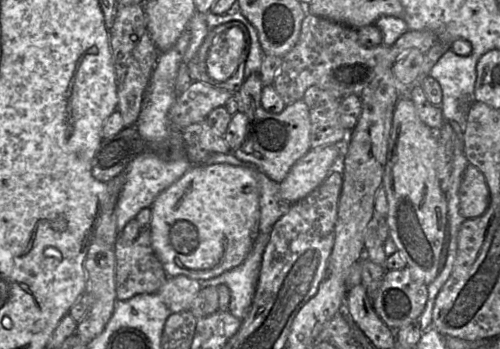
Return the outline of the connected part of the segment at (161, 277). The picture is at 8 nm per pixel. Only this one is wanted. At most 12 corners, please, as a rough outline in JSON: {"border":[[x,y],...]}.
{"border":[[149,228],[114,245],[116,297],[157,293],[169,277]]}

